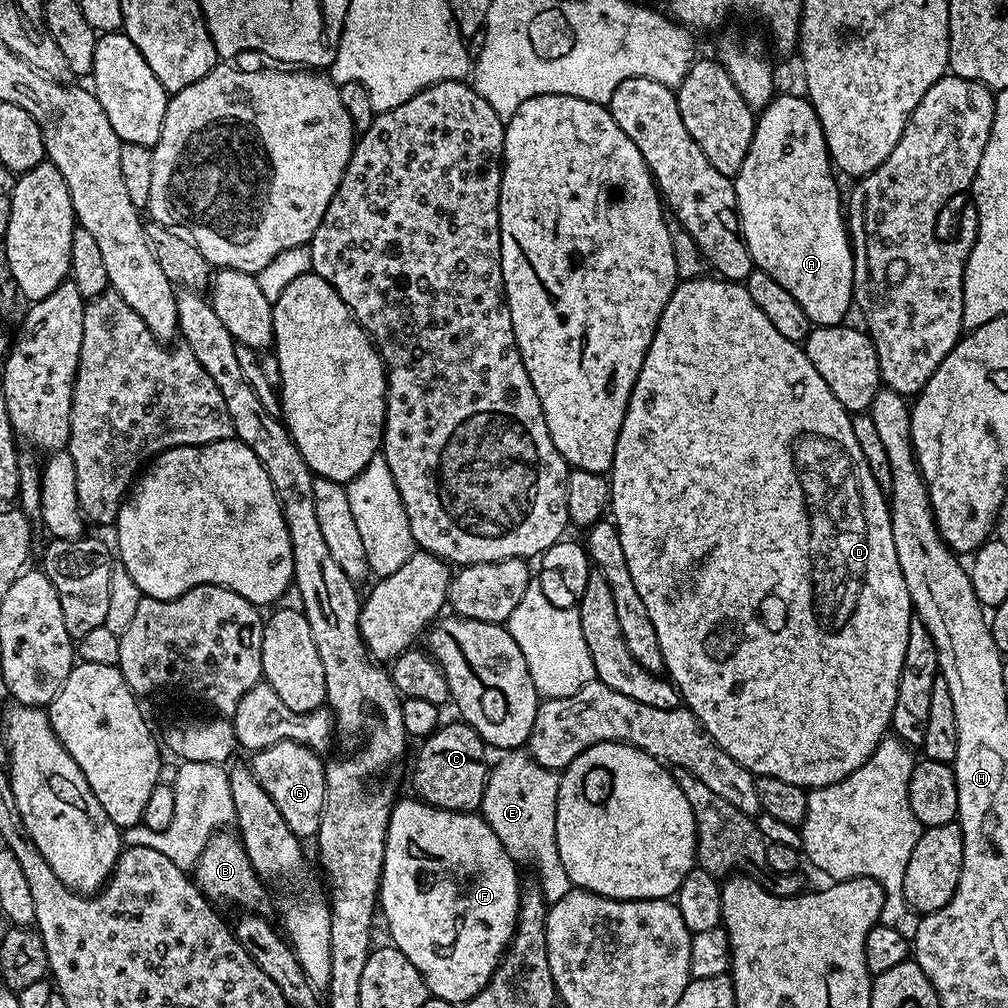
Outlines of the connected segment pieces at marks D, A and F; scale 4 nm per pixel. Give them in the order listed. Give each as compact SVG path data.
M705 274L696 280L680 280L662 310L656 333L646 350L642 370L634 382L626 418L618 434L618 446L614 450L614 462L610 473L612 486L610 519L618 530L618 542L622 542L622 554L626 554L626 566L630 566L630 578L634 578L634 586L646 606L646 614L650 622L654 622L654 630L658 634L658 646L664 659L664 672L670 677L671 683L675 684L683 707L696 715L696 720L719 748L726 750L726 754L730 754L734 762L738 762L743 768L749 768L756 776L782 778L782 782L794 782L805 790L821 788L854 774L854 770L858 770L858 766L862 766L862 762L866 762L866 758L874 754L881 740L889 735L894 702L898 698L898 682L902 678L902 662L906 658L906 638L910 638L910 622L914 619L912 599L910 590L906 590L906 578L902 578L902 566L898 566L898 554L894 550L890 504L886 499L885 489L880 488L874 474L870 474L870 466L858 446L858 438L854 438L852 416L842 406L842 402L834 398L830 386L826 386L826 381L822 379L822 374L814 370L814 362L806 358L803 347L797 341L782 338L782 334L774 330L770 318L766 318L766 314L758 310L758 305L755 304L754 298L750 298L748 289L743 283L723 278L711 280L710 276Z
M777 95L756 116L756 129L752 135L750 150L746 150L746 162L742 162L742 170L738 170L738 174L734 178L736 211L740 214L740 234L744 237L748 253L752 255L753 265L759 271L770 274L770 278L774 278L774 282L778 282L778 286L785 288L794 297L794 302L798 302L798 306L802 306L802 310L806 310L806 314L812 320L813 325L842 324L845 323L846 317L844 315L847 314L848 307L851 309L854 304L852 299L854 262L852 261L852 242L848 235L846 223L846 208L842 203L842 196L840 200L840 188L836 185L837 173L834 171L832 157L828 154L826 138L818 114L814 110L812 101L803 95L800 96Z
M419 798L411 799L397 799L390 814L390 822L386 830L386 854L380 875L378 908L382 913L382 920L388 923L388 932L392 935L391 943L399 952L406 954L406 958L410 958L410 962L414 962L414 966L426 982L429 993L435 999L445 1000L453 1006L464 1006L488 985L490 978L496 973L497 966L500 965L504 951L508 949L508 943L512 941L512 935L516 933L522 879L520 880L519 874L516 873L518 871L516 861L510 858L510 854L506 854L502 842L498 842L498 834L494 834L494 830L490 830L483 815L476 812L451 812L425 804Z

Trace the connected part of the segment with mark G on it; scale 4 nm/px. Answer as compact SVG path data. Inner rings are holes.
M283 740L269 748L261 748L251 759L252 772L258 778L262 790L274 798L274 806L282 810L286 826L290 826L290 830L294 830L294 834L301 838L315 837L322 822L325 761L305 744L293 740Z

